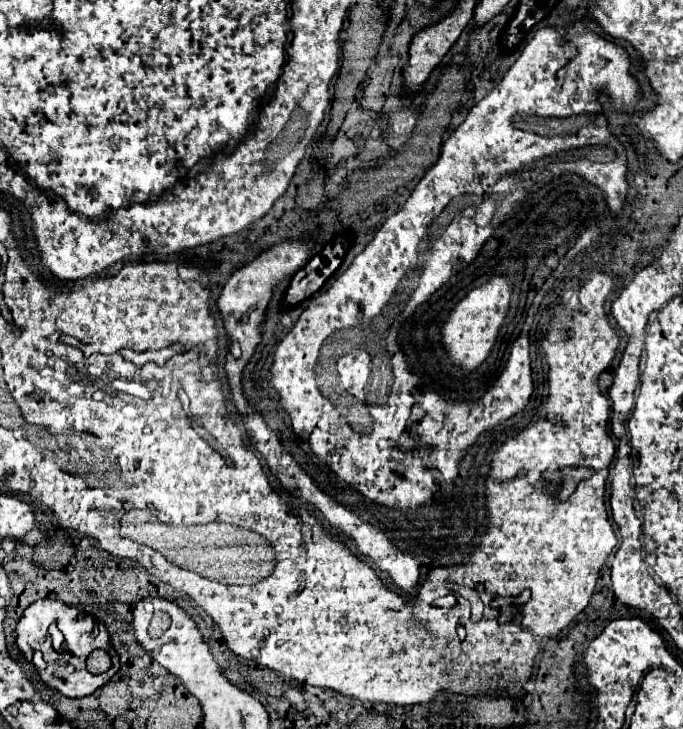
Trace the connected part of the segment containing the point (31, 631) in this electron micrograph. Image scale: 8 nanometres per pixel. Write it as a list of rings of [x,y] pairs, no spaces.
[[[38,600],[32,606],[24,610],[24,616],[18,622],[16,634],[18,634],[18,648],[24,654],[26,660],[32,660],[34,650],[40,650],[42,654],[50,654],[50,634],[48,626],[56,624],[62,616],[62,600]]]

